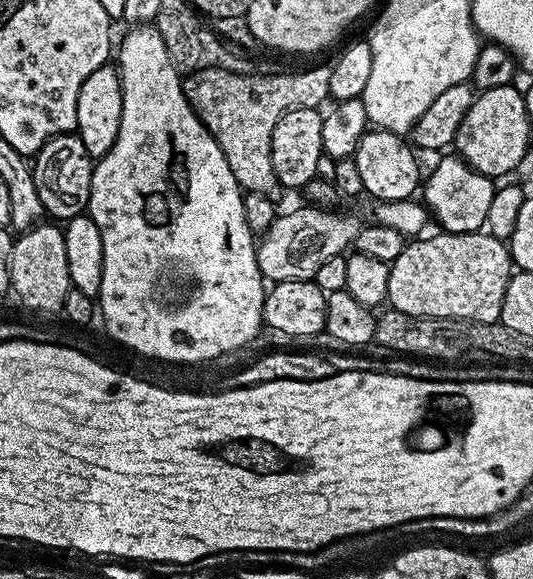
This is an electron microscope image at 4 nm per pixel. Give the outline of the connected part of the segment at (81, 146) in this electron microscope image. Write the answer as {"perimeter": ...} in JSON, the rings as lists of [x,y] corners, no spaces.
{"perimeter":[[[78,134],[55,136],[45,142],[40,152],[35,153],[31,170],[44,213],[59,222],[84,215],[91,203],[94,169],[93,158],[89,150],[85,150],[85,142],[81,142]]]}

